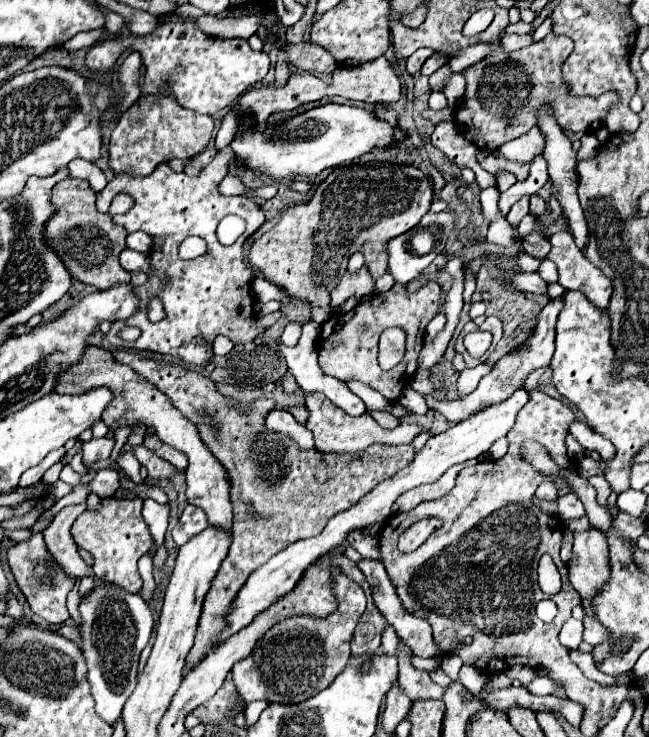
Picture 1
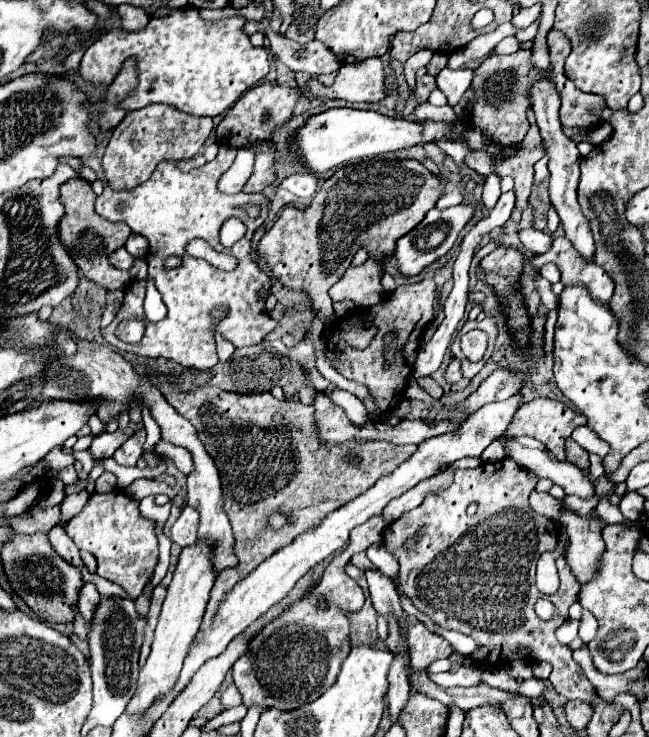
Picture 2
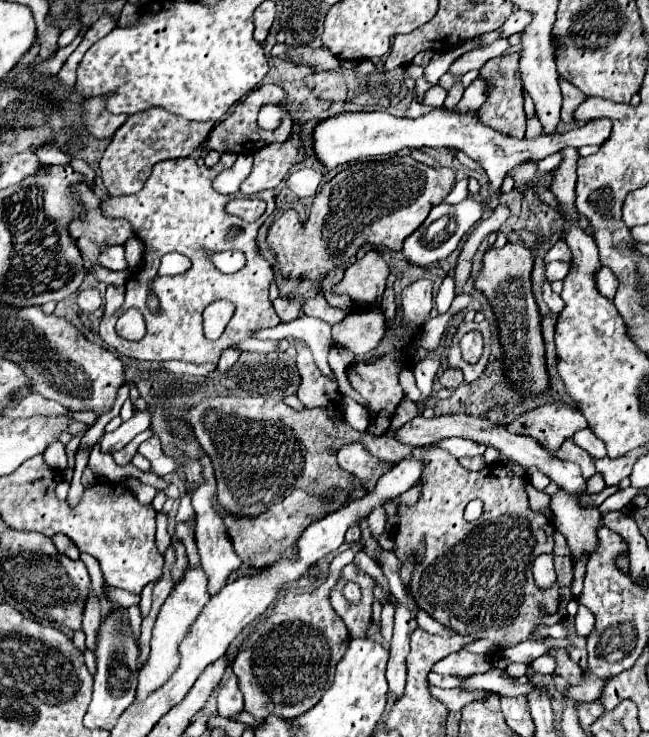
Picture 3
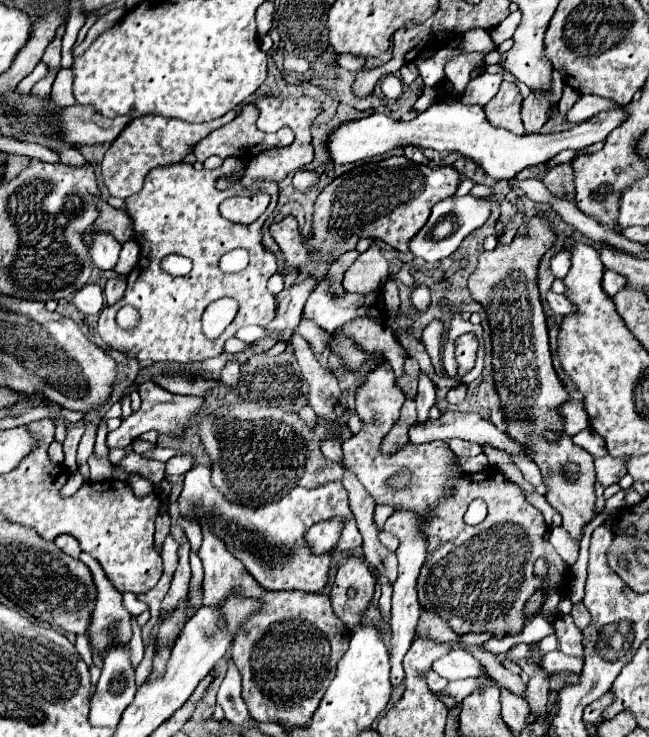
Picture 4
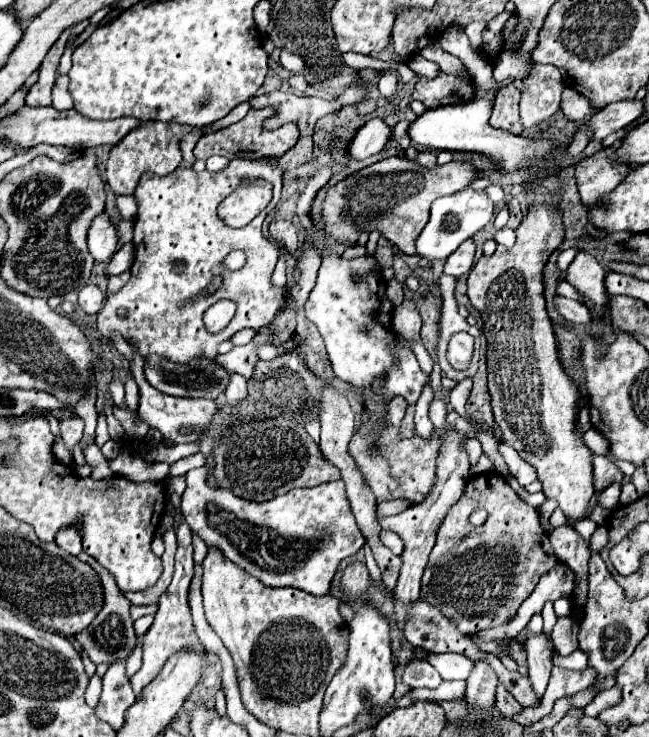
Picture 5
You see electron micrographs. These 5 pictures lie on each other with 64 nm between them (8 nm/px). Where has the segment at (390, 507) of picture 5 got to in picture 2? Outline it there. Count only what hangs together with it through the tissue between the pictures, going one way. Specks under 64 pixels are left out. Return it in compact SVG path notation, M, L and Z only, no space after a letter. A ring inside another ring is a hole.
M382 516L372 518L370 524L354 528L348 546L332 558L332 562L324 570L324 578L314 588L314 594L288 606L280 614L280 618L266 624L262 630L254 634L250 642L250 652L238 658L232 668L234 684L240 690L246 708L250 708L252 704L278 710L300 708L306 702L316 700L334 684L340 672L340 664L346 660L350 652L348 616L350 612L358 612L364 606L362 588L346 574L344 566L356 552L364 552L370 544L382 542L384 528L386 522L382 520ZM320 596L326 598L330 604L326 610L318 608Z

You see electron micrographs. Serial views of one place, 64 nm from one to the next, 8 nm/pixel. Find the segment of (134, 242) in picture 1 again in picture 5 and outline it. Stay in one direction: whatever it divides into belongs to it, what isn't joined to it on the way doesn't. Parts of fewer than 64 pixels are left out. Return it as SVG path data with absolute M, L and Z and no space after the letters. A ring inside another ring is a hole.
M124 244L124 246L116 252L116 256L108 262L108 266L106 266L106 270L104 270L106 276L122 274L122 272L130 270L130 266L134 264L134 254L136 254L134 246L132 246L132 244Z

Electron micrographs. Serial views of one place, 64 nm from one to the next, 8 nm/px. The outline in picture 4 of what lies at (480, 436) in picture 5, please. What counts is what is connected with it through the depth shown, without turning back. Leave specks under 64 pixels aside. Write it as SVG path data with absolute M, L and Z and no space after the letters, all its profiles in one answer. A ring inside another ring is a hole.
M483 445L483 453L487 456L489 465L500 471L506 478L516 482L524 492L531 493L535 491L532 484L527 483L520 470L514 464L512 457L502 450L492 448L492 446Z

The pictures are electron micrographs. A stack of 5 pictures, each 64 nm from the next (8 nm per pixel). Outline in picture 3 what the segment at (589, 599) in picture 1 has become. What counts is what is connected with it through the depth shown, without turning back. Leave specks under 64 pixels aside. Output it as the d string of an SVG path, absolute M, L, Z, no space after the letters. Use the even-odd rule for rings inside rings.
M560 490L552 496L550 504L556 516L556 530L564 532L568 546L572 550L572 560L578 562L582 556L590 556L598 548L598 528L600 528L600 510L582 508L576 494L566 494Z

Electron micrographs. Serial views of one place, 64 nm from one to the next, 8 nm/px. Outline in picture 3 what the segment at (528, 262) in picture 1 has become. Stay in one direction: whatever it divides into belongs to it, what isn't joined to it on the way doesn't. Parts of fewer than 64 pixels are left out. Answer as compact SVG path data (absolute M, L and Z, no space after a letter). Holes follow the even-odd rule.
M560 238L560 240L546 252L546 256L544 256L544 262L554 262L554 260L558 260L558 262L566 262L570 268L574 268L572 252L570 252L568 244L566 244L562 238ZM602 266L602 268L594 274L594 280L596 280L598 292L600 292L604 298L612 300L614 294L616 294L616 288L618 288L618 280L614 278L614 274L612 274L608 268Z

